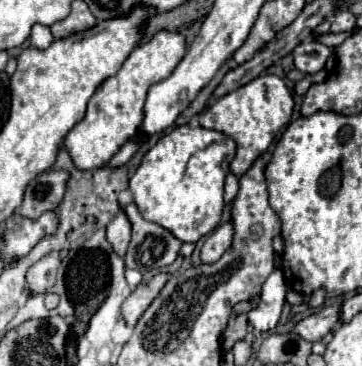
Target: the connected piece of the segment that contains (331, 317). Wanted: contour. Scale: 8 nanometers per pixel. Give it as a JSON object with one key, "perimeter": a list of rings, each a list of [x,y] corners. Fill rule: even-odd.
{"perimeter":[[[337,304],[335,306],[323,306],[323,310],[309,314],[301,322],[295,324],[293,334],[301,336],[307,342],[321,340],[327,332],[331,332],[337,324]]]}

